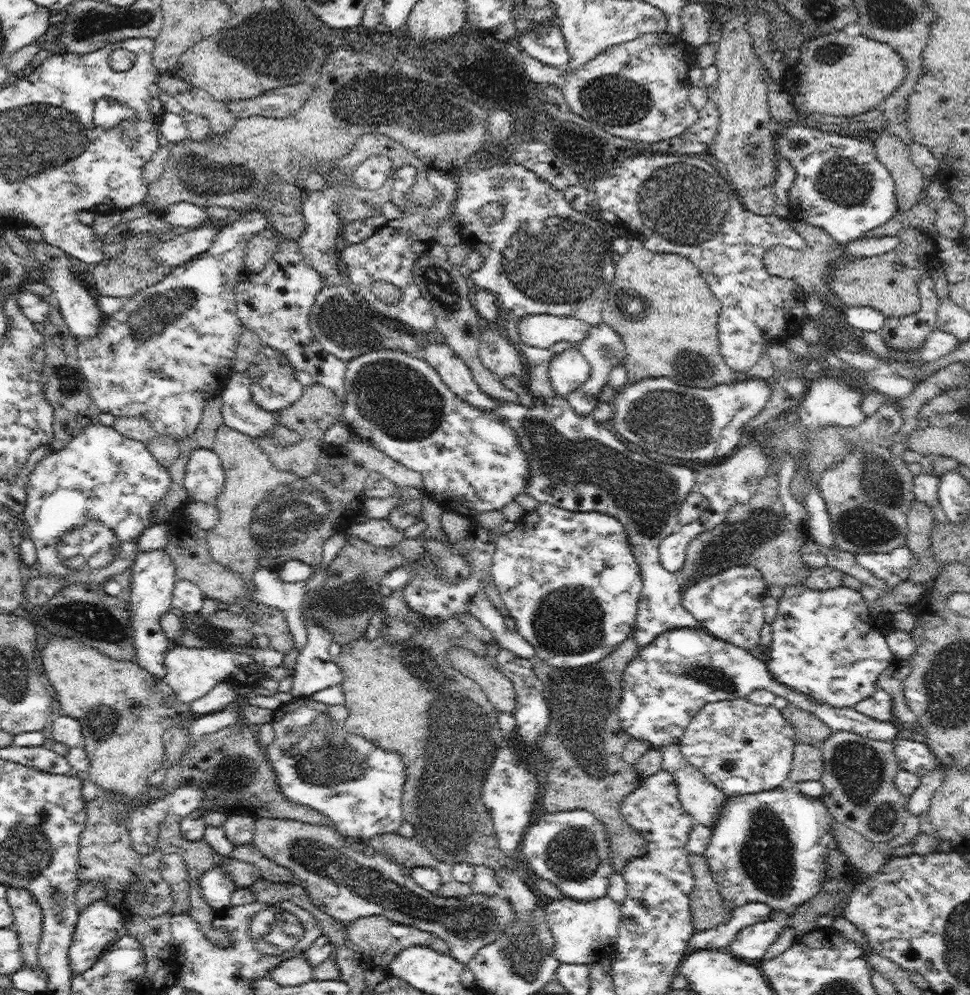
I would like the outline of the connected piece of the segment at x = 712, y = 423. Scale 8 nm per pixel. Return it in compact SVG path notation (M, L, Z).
M658 376L658 378L646 378L635 383L628 382L616 390L613 405L612 424L622 440L627 443L635 443L643 449L651 450L672 456L680 460L697 460L708 463L720 456L730 454L742 440L746 424L758 416L766 406L773 386L770 381L762 378L741 378L728 384L718 384L712 388L698 388L680 386L680 383Z

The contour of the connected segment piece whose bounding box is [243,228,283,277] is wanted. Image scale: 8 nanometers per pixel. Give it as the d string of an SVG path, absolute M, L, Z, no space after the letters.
M266 228L248 241L247 251L243 258L244 273L250 277L260 272L278 250L283 238L277 230Z

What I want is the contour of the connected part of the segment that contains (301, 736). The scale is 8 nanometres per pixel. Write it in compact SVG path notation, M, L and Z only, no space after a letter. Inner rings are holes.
M308 696L297 697L274 710L272 722L275 737L264 749L264 753L274 769L279 789L286 799L290 800L290 803L308 806L318 811L332 823L332 828L335 828L346 841L354 844L367 842L376 835L396 833L406 822L401 809L408 773L399 752L386 752L367 738L343 730L342 726L348 717L349 708L345 704L327 705ZM322 713L329 714L331 728L314 730L313 720Z

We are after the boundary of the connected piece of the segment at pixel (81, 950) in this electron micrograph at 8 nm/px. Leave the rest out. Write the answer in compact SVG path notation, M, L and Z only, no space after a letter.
M106 899L92 901L80 912L69 946L68 960L72 974L86 972L103 953L104 946L124 927L124 920Z

